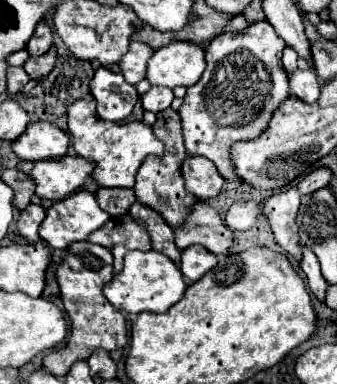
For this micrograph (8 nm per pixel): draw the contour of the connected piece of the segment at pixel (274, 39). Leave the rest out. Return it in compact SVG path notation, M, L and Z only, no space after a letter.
M266 20L250 24L240 32L226 32L208 46L206 70L202 78L186 90L178 108L184 130L186 154L212 160L222 178L244 186L236 178L230 160L230 146L240 140L252 140L262 134L276 106L288 98L288 78L282 66L284 40Z

